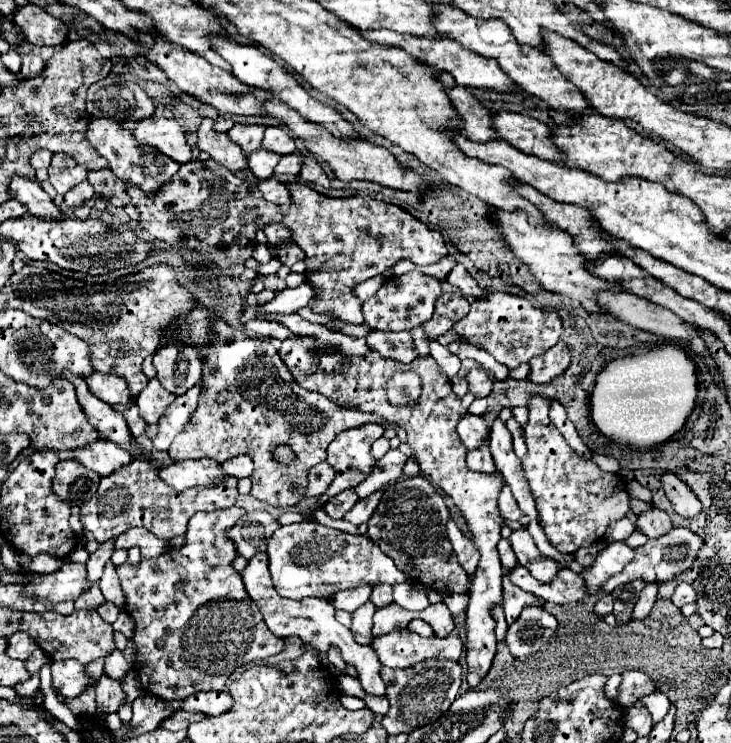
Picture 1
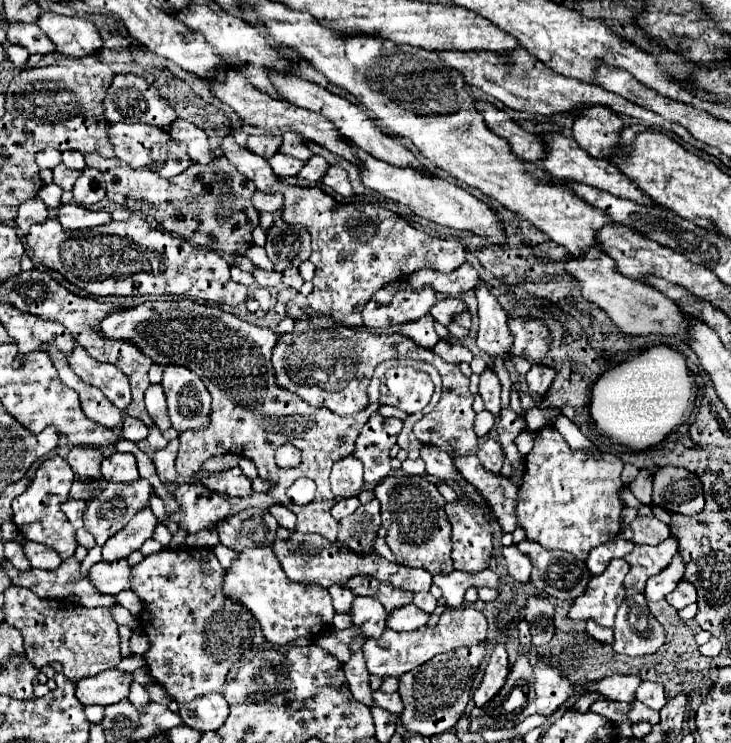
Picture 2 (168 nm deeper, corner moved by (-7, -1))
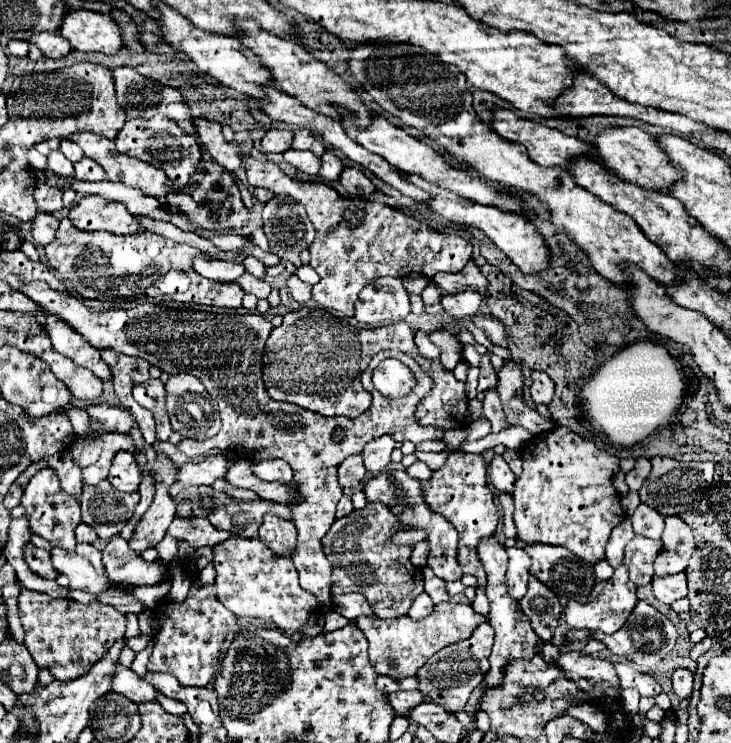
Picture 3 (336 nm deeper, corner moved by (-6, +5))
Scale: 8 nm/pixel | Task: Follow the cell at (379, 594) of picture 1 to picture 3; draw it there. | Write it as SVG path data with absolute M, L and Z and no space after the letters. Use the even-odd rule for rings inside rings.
M366 504L362 510L336 520L328 534L322 538L322 550L332 562L332 596L346 592L360 592L370 602L372 610L380 618L400 618L408 612L414 598L424 592L422 572L410 562L414 544L400 546L392 542L392 536L400 530L410 530L402 526L398 518L384 504Z

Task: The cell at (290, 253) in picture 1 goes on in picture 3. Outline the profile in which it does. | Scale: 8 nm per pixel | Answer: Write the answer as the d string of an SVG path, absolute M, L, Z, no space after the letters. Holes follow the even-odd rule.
M274 196L264 206L264 234L274 254L302 266L300 252L314 240L314 226L302 204L290 196Z

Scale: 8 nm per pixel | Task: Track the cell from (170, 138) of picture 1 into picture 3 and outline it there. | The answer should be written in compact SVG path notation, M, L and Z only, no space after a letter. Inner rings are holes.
M196 118L194 126L196 126L196 134L202 142L202 150L206 152L208 158L212 158L220 166L224 166L228 172L236 172L238 168L242 168L240 146L224 140L220 122Z

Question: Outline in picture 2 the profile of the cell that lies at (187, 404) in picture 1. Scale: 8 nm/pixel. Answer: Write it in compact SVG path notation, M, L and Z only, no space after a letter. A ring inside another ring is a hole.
M179 438L171 440L163 450L155 452L153 464L157 468L157 474L159 474L161 482L175 482L177 480L177 472L175 472L177 450L179 450Z

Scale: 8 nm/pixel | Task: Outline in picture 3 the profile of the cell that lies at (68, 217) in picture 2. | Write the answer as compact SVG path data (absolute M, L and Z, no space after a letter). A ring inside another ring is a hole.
M98 194L82 198L76 208L70 210L70 222L84 232L104 230L126 236L144 230L122 202L114 202Z

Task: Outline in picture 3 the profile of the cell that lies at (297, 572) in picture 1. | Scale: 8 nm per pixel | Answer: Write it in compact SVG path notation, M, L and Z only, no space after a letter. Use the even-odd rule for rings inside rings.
M266 514L258 530L258 538L280 556L292 556L296 548L296 526L290 520Z

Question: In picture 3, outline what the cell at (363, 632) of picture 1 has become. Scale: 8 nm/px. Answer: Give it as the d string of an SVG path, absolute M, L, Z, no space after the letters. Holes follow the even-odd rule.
M342 594L332 598L332 608L348 620L356 620L362 614L372 614L370 604L362 594Z

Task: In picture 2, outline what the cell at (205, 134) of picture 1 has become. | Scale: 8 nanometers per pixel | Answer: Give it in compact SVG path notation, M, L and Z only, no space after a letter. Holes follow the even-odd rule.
M231 134L223 136L221 150L225 158L239 168L243 176L255 182L261 192L281 192L285 196L281 218L297 222L307 228L313 238L313 250L309 262L315 264L313 292L307 296L311 310L329 316L351 328L363 326L361 312L371 296L387 282L403 280L407 274L419 268L433 268L439 272L453 272L465 262L465 248L459 240L431 238L429 234L415 230L393 210L387 210L371 202L339 204L319 188L291 186L279 180L263 156L255 156L251 150L241 148Z

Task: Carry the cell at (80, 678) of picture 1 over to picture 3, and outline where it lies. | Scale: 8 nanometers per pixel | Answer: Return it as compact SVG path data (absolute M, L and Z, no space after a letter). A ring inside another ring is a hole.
M118 666L116 674L112 678L112 690L130 698L136 704L142 702L156 702L156 690L150 686L142 676L132 672L130 668Z

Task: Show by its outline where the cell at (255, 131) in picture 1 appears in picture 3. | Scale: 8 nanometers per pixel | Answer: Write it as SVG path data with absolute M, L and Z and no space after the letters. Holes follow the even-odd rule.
M268 130L266 136L262 138L262 148L264 152L282 154L288 148L292 148L292 140L294 140L292 130Z

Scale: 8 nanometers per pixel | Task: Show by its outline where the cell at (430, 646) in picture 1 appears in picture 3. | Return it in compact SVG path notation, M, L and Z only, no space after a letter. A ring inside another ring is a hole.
M444 602L434 606L434 612L424 620L412 620L408 616L394 618L394 620L380 620L376 616L358 616L356 626L364 632L368 638L368 656L372 666L378 674L390 676L394 680L402 680L408 676L416 676L416 672L424 666L424 662L442 650L444 646L468 640L472 632L482 624L486 618L482 614L476 614L470 604L454 604Z

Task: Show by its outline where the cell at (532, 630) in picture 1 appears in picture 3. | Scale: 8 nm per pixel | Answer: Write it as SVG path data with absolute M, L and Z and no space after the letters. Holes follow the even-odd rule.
M532 576L528 582L528 592L520 600L520 608L530 618L534 632L544 642L550 642L562 614L558 596L550 588L546 588L542 582L538 582L538 578Z

